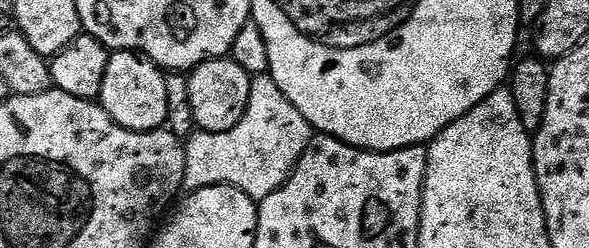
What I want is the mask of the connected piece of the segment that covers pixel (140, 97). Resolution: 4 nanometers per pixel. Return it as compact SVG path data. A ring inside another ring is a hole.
M115 51L104 73L100 105L115 121L129 131L157 131L167 126L168 113L167 76L160 68L137 51Z

